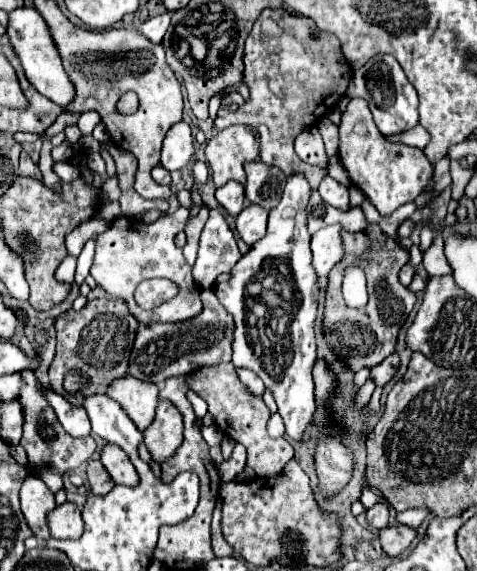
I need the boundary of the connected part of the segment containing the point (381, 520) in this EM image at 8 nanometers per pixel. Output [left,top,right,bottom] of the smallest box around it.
[366,503,388,529]

